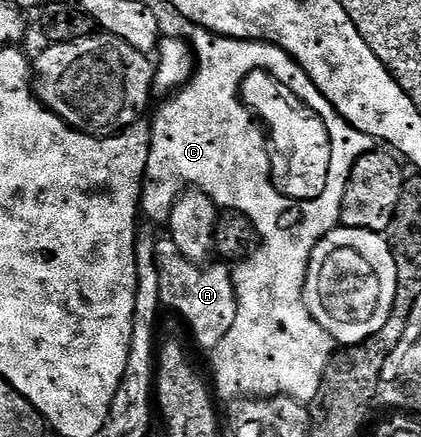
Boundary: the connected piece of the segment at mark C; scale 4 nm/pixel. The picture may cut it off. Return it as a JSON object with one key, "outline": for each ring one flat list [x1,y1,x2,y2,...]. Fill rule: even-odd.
{"outline":[[196,30,193,36,190,36,190,43,194,53,194,71,190,79,184,83,184,87,179,89,175,94,169,95,168,100,156,112,156,117,150,120,152,129,152,137,150,138,150,154,146,162,146,170,144,171,144,187,140,193,140,206,143,215,149,216,152,220,167,221,172,203,176,201,185,186,197,188,199,192,204,192,216,204,217,209,231,210,240,212,243,216,248,217,252,222,253,228,256,229,258,243,255,245,254,251,247,258,241,259,239,263,232,268,232,281,234,282,234,290,236,291,236,317,234,318,234,326,230,326,230,334,226,334,226,338,222,338,222,342,218,342,218,346,211,353,212,356,212,372,216,375,216,384,214,380,214,392,217,397,232,396,231,398,263,398,266,396,289,396,291,400,303,401,305,398,311,397,312,393,318,390,320,379,323,378,323,372,326,370,327,363,330,362,334,351,334,341,332,335,318,323,310,314,310,310,304,304,304,279,308,273,308,263,312,257,314,246,318,246,318,242,331,232,333,228,340,224,340,207,342,206,342,194,346,190,346,182,350,170,354,166,354,162,359,158,362,152,371,152,374,148,374,142,366,134,355,132,351,126,341,121,340,115,336,112,334,106,330,106,330,102,318,89,314,86,314,82,310,82,310,78,304,72,303,68,299,68,295,60,291,60,277,44,269,44,258,40,232,40,229,36,217,36,215,32,205,32],[244,103,248,104,264,104,264,116,268,120,284,120,289,116,292,120,308,120,311,116,317,116,320,121,316,124,316,132,312,128,276,128,272,132,272,140,276,144,292,144,292,156,284,156,280,160,280,165,276,168,276,177,272,177,272,152,268,149,268,136,264,133,262,125,256,121,256,116,247,108],[303,156,308,160,313,160,316,164,324,164,320,169,307,168,304,165],[307,180,312,180,312,184,317,190,313,196,300,196,300,187]]}

